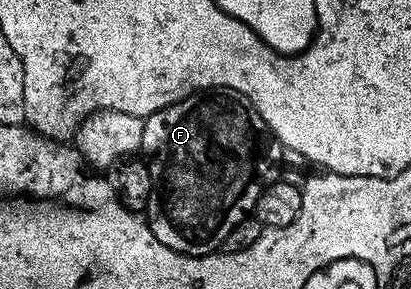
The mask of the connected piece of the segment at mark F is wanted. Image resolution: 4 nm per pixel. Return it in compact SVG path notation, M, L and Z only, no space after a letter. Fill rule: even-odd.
M204 89L197 95L185 97L179 103L174 103L157 113L146 116L143 119L141 155L149 169L151 180L155 182L155 189L151 192L145 212L145 218L147 224L151 226L153 237L157 237L157 241L161 241L161 245L173 249L179 255L210 255L218 252L223 246L225 237L229 237L230 231L233 230L233 225L237 225L242 219L248 218L254 212L257 197L261 197L265 188L279 178L279 153L280 148L277 146L277 140L265 125L265 121L261 121L261 113L257 109L253 109L250 101L236 91Z

